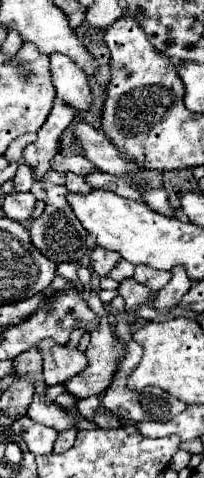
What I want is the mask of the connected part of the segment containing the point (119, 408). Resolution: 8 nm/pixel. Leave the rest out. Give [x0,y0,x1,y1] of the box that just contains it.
[103,320,187,422]

